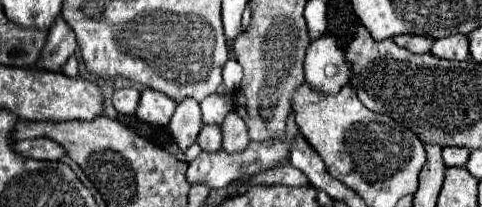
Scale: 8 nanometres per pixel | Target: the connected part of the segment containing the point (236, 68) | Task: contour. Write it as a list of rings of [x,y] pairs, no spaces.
[[[229,59],[223,67],[223,83],[227,89],[235,89],[235,85],[241,83],[241,65],[235,61],[235,59]]]

